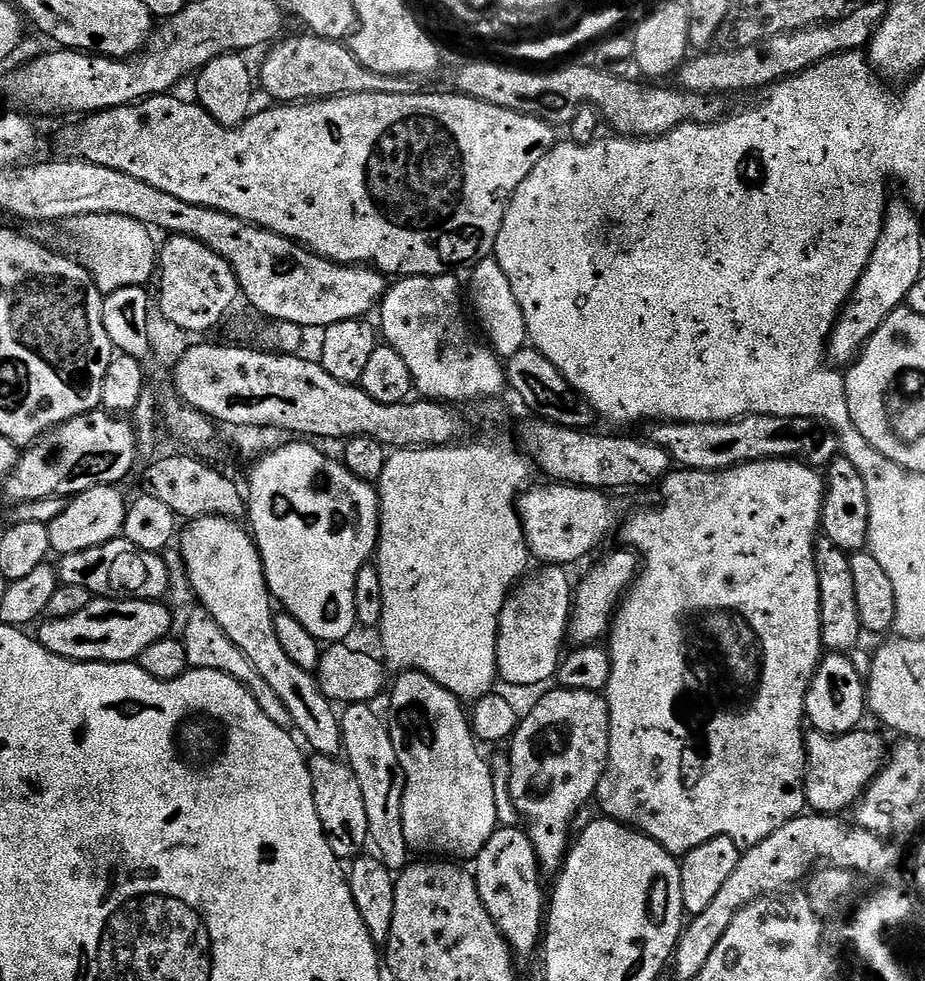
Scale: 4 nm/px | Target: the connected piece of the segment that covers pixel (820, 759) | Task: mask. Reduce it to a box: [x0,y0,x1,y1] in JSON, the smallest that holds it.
[804,730,884,814]

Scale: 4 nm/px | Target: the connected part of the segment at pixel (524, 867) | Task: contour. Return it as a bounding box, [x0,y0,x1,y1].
[474,827,546,957]

